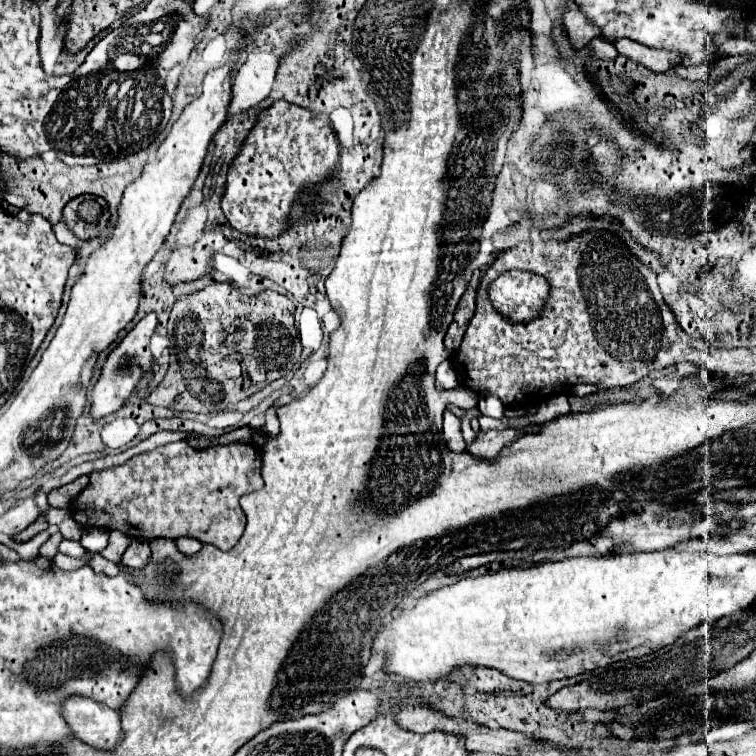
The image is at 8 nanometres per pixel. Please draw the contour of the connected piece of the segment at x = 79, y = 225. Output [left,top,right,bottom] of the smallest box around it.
[64,198,110,240]

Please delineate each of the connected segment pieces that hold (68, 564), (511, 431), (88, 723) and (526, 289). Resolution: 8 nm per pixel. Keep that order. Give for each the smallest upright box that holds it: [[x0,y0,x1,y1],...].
[[54,552,90,570],[468,428,524,462],[62,696,124,750],[488,270,550,324]]

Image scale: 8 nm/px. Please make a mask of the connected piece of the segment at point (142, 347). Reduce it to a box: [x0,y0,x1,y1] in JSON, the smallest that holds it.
[90,312,158,420]

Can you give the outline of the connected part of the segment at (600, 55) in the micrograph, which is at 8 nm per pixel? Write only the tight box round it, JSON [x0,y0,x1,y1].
[588,38,618,60]

